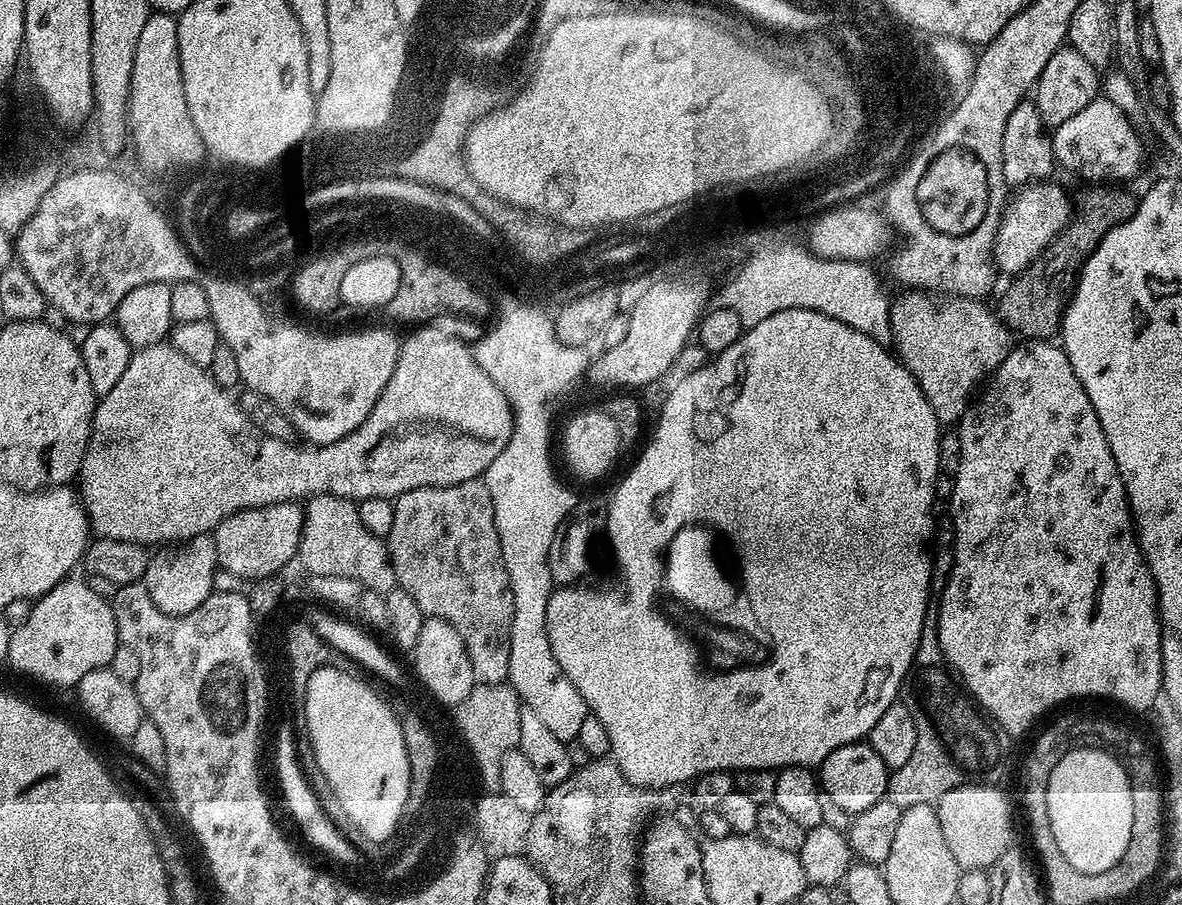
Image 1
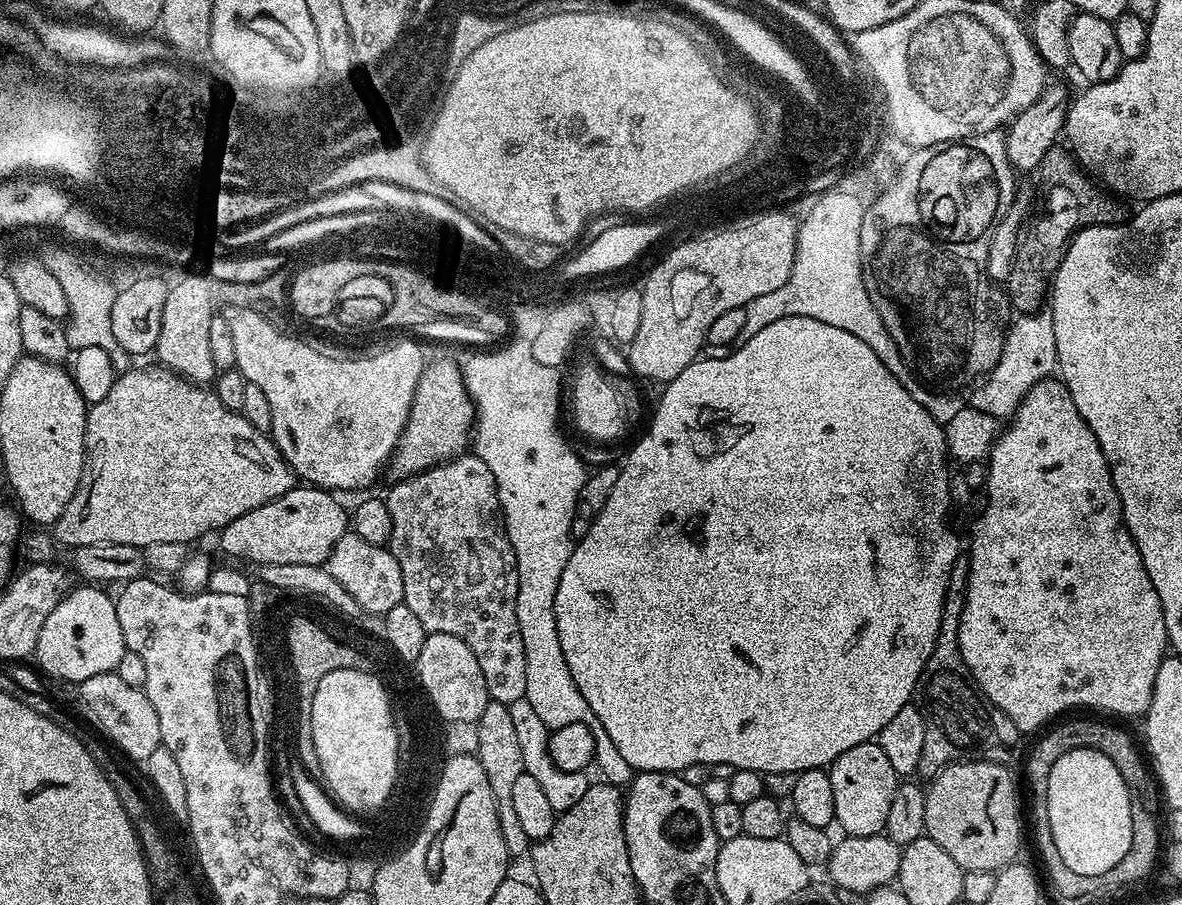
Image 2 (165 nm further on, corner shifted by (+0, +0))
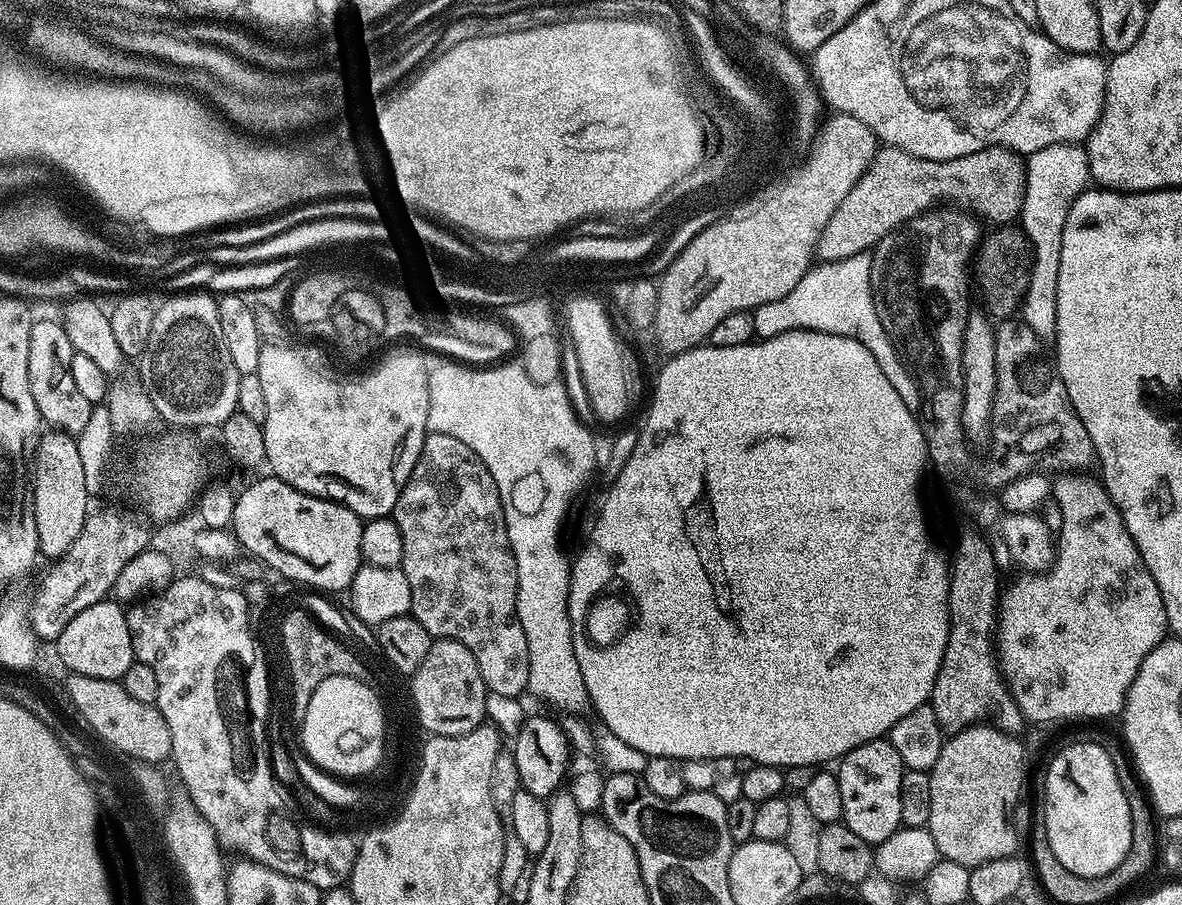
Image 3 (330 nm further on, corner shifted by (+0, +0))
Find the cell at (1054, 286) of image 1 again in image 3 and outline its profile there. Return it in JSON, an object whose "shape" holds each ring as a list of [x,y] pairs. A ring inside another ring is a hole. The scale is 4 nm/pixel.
{"shape":[[[996,226],[993,232],[983,237],[978,245],[978,251],[974,256],[974,284],[980,287],[980,296],[984,299],[983,307],[987,315],[992,318],[1012,318],[1021,311],[1021,304],[1027,292],[1027,284],[1031,278],[1031,266],[1033,250],[1029,240],[1024,235],[1020,226]]]}

